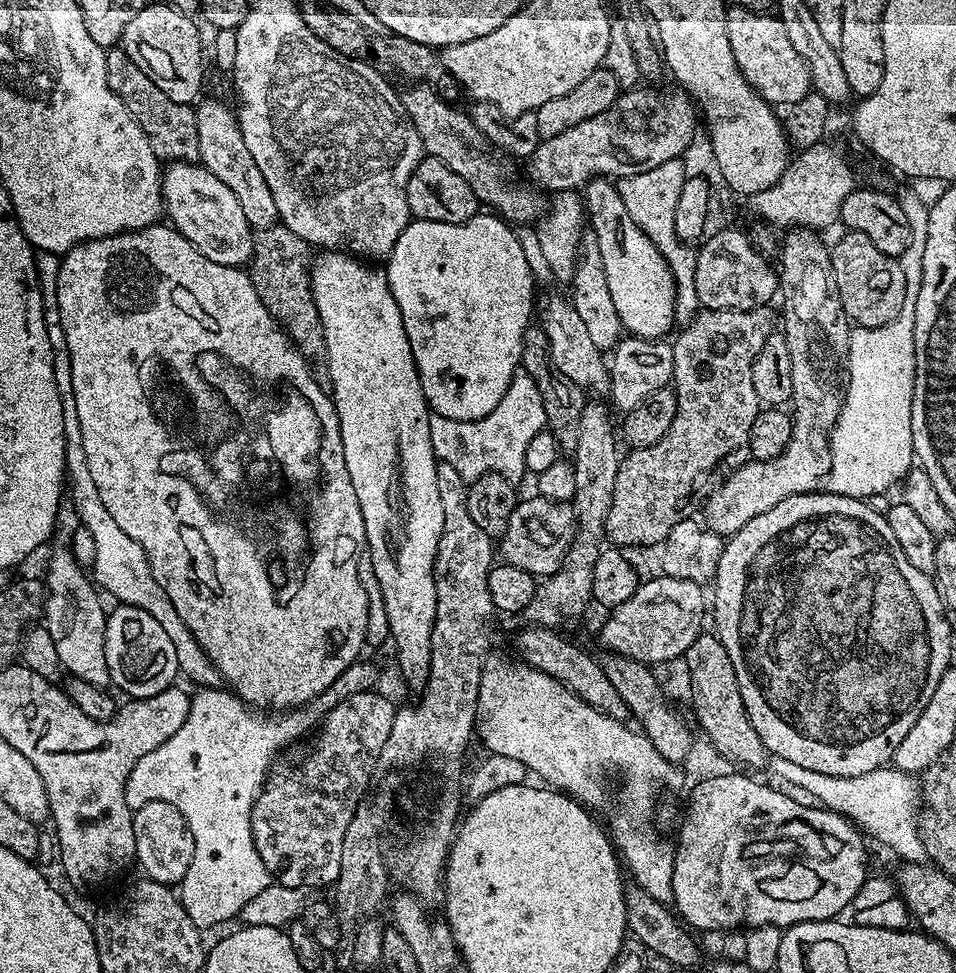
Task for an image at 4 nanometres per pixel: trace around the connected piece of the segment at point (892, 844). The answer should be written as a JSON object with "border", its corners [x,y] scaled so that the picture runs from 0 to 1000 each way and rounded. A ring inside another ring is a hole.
{"border":[[[808,777],[801,785],[802,792],[808,792],[816,802],[838,810],[857,829],[867,830],[879,839],[885,839],[901,856],[913,859],[918,868],[912,869],[910,880],[918,891],[931,890],[937,880],[954,888],[961,888],[968,883],[967,871],[962,864],[962,854],[958,852],[962,811],[955,794],[945,793],[936,787],[926,787],[910,791],[910,795],[878,798],[877,795],[856,795],[856,791],[843,791],[823,779]]]}

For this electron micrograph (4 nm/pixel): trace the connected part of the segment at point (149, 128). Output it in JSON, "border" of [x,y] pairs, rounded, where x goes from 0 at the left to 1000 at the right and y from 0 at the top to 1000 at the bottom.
{"border":[[[126,47],[118,48],[111,57],[111,84],[115,84],[115,92],[119,92],[132,113],[136,113],[140,125],[149,129],[149,138],[153,138],[157,154],[161,154],[168,166],[208,165],[205,112],[201,107],[187,107],[182,105],[182,101],[174,101],[174,97],[169,97],[169,92],[165,92],[149,72],[144,72],[144,67]]]}

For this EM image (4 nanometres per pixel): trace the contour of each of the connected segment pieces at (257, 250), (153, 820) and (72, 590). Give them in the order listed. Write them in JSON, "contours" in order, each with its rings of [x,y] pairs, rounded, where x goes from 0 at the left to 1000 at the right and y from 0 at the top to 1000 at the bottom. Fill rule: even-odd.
{"contours":[[[[287,229],[281,234],[269,234],[264,244],[262,283],[274,314],[278,314],[280,322],[289,328],[319,370],[329,372],[334,366],[336,369],[340,365],[339,336],[326,305],[324,275],[320,267],[318,271],[321,259],[324,259],[323,252],[295,229]]],[[[158,822],[153,828],[141,831],[138,837],[140,845],[140,869],[142,871],[141,887],[152,901],[161,906],[169,906],[177,911],[187,910],[195,902],[195,894],[199,894],[199,886],[203,882],[203,857],[199,857],[199,849],[195,841],[178,824]]],[[[73,564],[55,565],[50,576],[48,608],[44,621],[44,637],[56,658],[64,688],[71,695],[81,695],[86,697],[86,701],[109,707],[114,702],[111,684],[111,624],[105,618],[106,609],[97,593],[88,589],[87,582],[79,577]]]]}

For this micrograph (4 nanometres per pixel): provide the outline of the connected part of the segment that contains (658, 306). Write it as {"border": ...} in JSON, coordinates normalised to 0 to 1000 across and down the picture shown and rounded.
{"border":[[[624,183],[615,186],[609,194],[609,205],[613,211],[613,226],[617,237],[623,243],[628,268],[634,277],[634,290],[638,294],[638,306],[646,318],[649,336],[654,342],[669,345],[673,349],[688,349],[698,346],[698,341],[704,340],[707,333],[706,314],[706,284],[702,280],[697,265],[689,259],[689,255],[659,224],[654,209],[647,198],[645,190],[636,183]]]}

